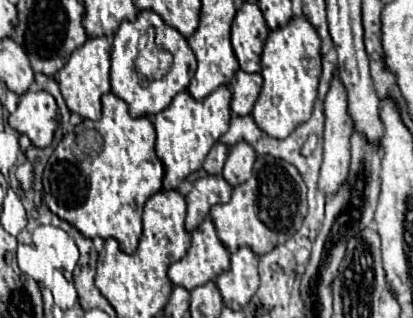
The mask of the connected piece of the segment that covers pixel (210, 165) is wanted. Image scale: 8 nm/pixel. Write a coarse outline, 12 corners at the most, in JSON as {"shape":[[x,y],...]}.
{"shape":[[217,142],[203,168],[207,174],[221,176],[229,146]]}

